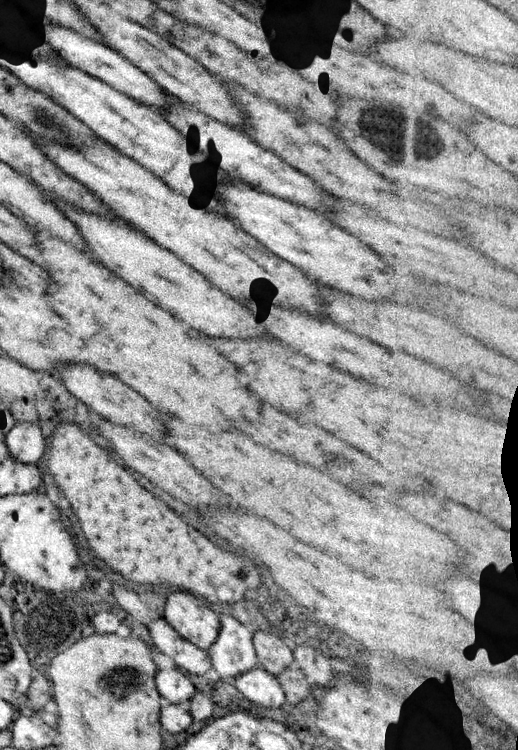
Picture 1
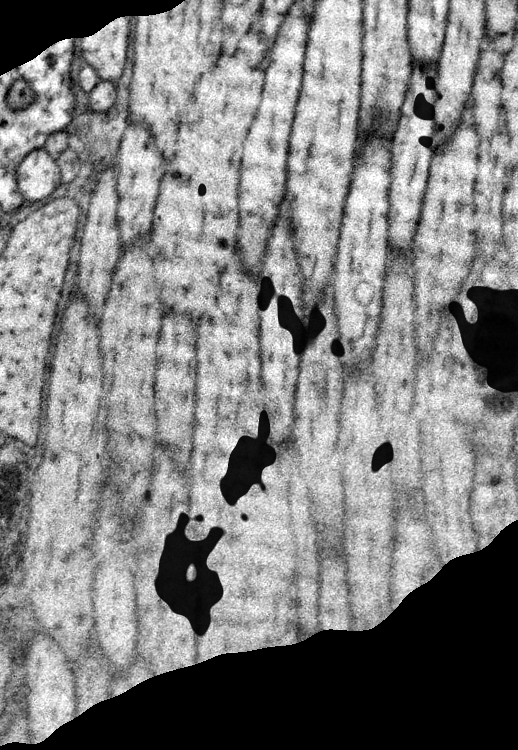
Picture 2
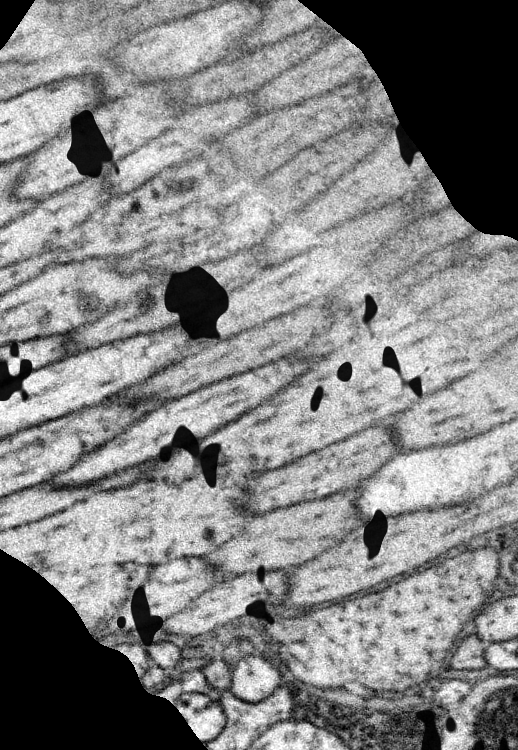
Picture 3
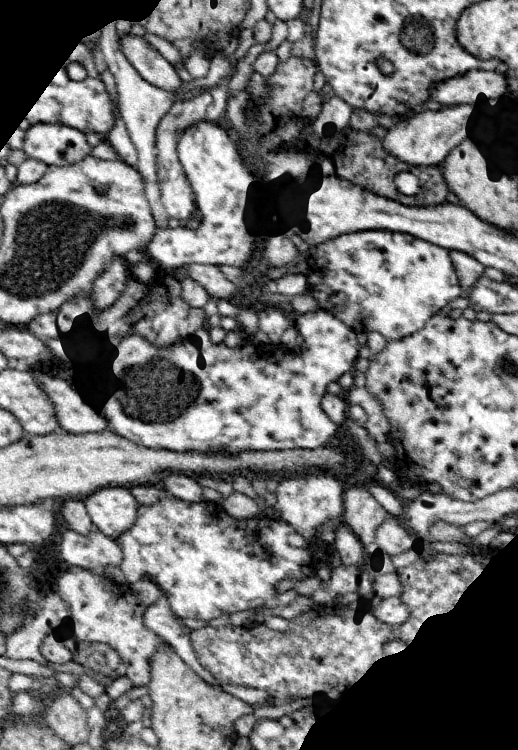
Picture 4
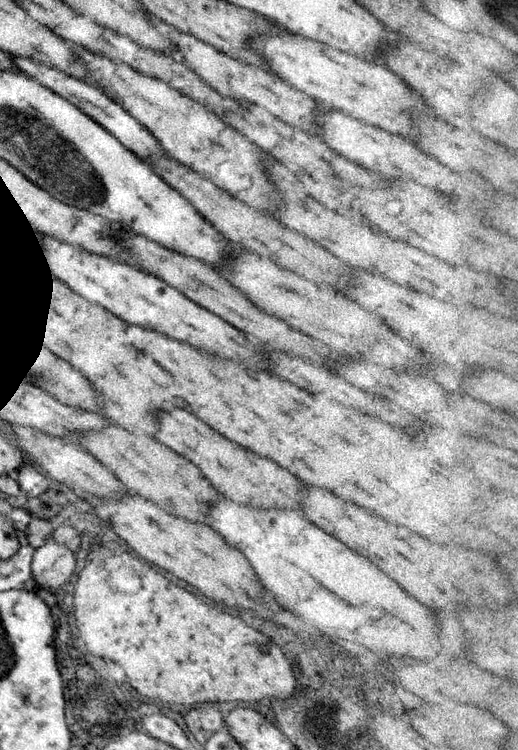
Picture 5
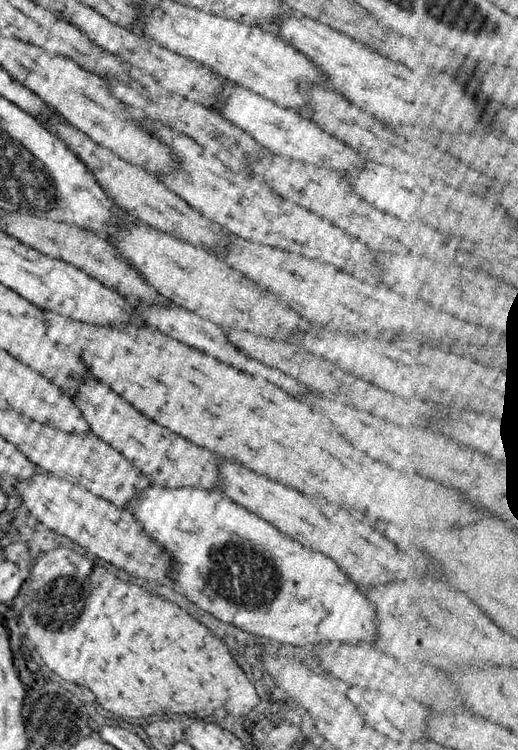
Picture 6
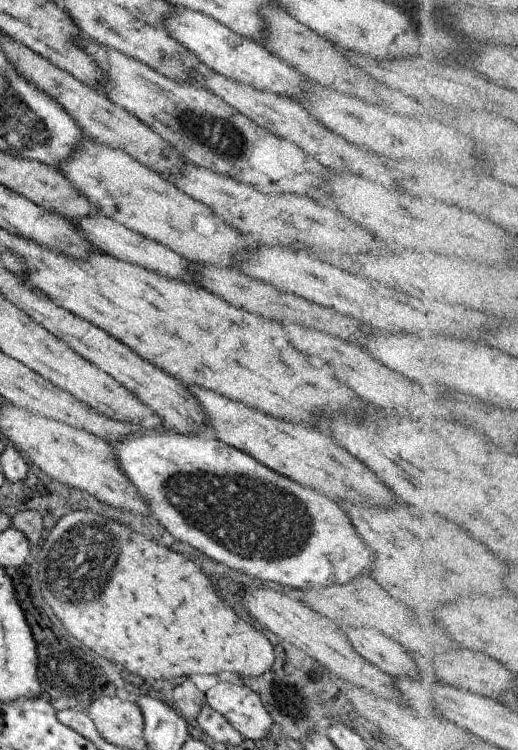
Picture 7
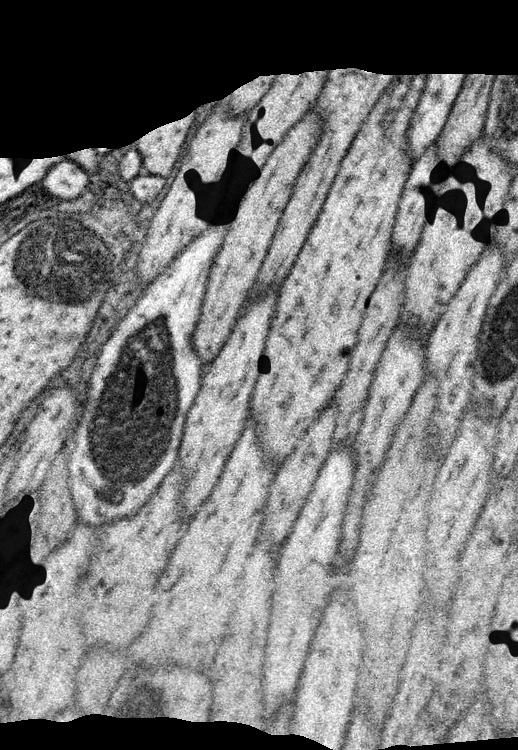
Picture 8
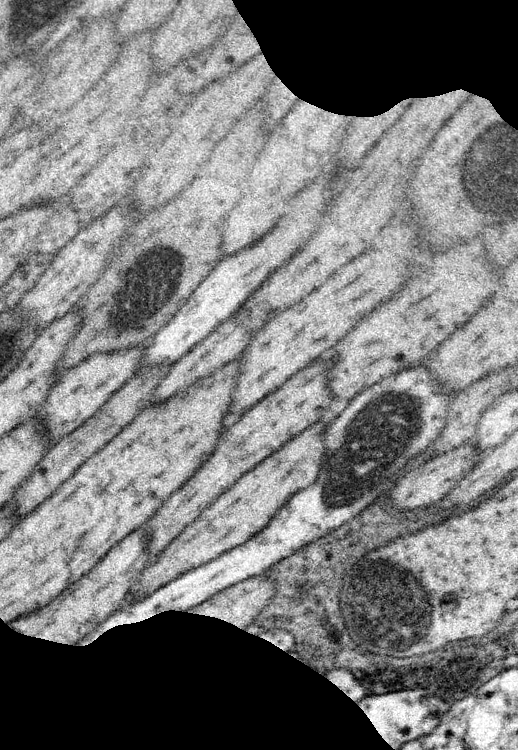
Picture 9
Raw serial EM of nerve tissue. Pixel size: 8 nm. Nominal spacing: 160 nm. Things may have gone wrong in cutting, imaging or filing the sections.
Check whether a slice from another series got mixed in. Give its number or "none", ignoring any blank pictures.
4

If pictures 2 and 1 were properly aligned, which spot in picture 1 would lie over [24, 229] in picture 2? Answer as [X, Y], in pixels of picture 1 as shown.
[55, 491]

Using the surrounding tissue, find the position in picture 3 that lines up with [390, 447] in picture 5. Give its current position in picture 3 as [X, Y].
[359, 350]

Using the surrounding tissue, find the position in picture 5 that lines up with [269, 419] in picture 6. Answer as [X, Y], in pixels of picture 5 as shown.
[312, 418]

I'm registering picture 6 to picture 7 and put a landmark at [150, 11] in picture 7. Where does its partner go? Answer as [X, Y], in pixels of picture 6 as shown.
[142, 57]

